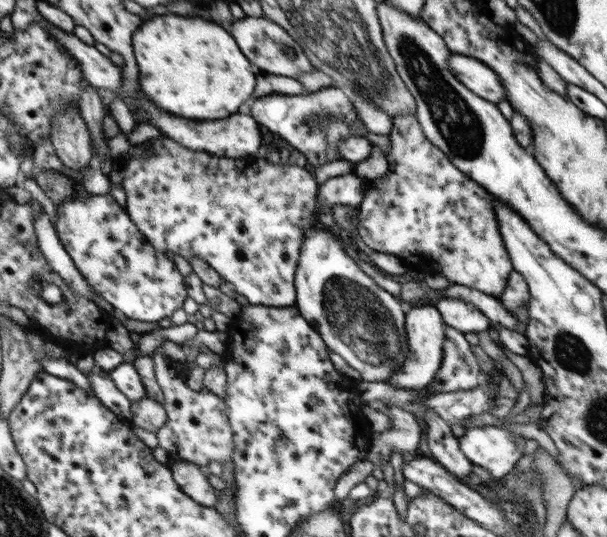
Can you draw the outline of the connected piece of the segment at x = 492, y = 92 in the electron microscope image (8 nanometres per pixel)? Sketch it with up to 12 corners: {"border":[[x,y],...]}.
{"border":[[452,53],[452,74],[491,103],[506,99],[499,74],[474,57]]}

